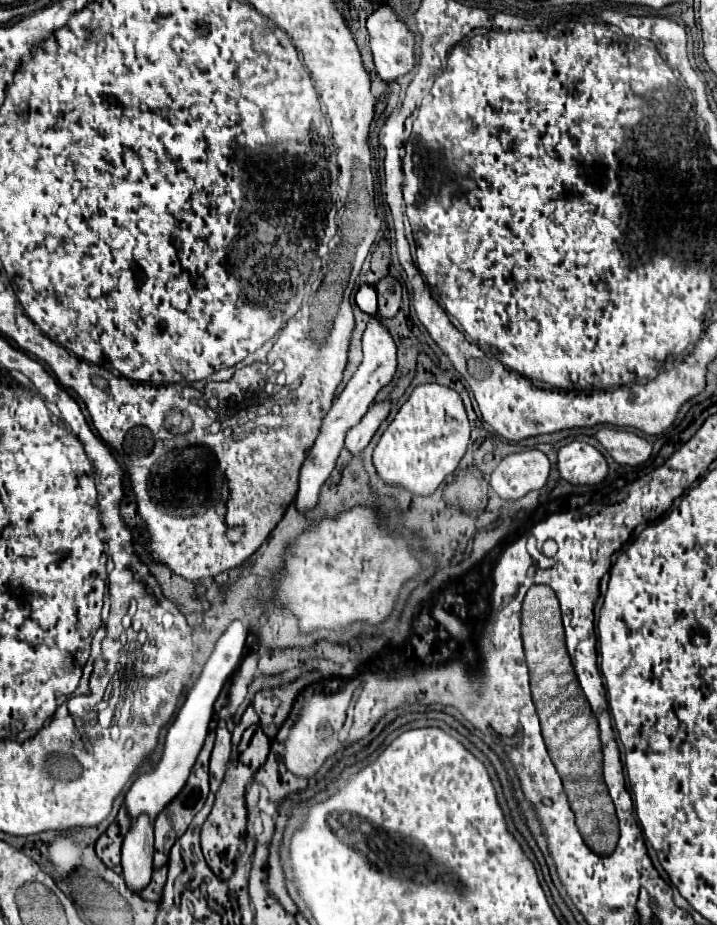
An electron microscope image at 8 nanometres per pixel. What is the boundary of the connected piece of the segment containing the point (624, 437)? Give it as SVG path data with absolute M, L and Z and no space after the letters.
M602 428L596 434L596 438L618 464L638 466L638 464L646 462L652 454L652 443L632 432Z

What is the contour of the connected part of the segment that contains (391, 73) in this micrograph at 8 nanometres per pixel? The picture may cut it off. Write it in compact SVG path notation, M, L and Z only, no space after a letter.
M382 4L378 10L374 10L368 16L368 34L370 34L370 48L374 54L376 72L382 80L392 82L392 80L408 74L414 68L414 64L416 64L414 34L408 30L404 20L400 20L398 14L388 4Z

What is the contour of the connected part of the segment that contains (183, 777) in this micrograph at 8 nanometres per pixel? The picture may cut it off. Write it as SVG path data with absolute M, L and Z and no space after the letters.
M236 620L236 622L232 622L228 626L228 630L218 640L218 644L216 644L208 664L204 666L198 682L188 692L186 702L180 708L174 724L168 728L166 742L164 742L164 752L162 752L162 758L160 758L158 766L152 772L146 772L146 774L138 776L138 780L132 784L132 788L124 796L124 808L128 810L128 816L130 816L132 822L138 816L142 816L142 814L146 814L150 818L150 822L154 822L158 812L162 812L162 808L166 808L166 804L174 796L178 796L178 792L186 786L190 770L192 770L192 766L196 762L196 756L202 750L204 738L208 734L208 724L210 724L210 718L212 718L214 702L216 702L224 682L228 680L228 676L240 664L240 658L242 658L242 652L244 652L244 644L246 644L246 636L248 636L246 628L242 626L242 622Z

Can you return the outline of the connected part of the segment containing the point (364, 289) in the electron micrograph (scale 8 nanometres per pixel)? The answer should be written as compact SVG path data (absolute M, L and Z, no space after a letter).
M362 284L356 292L356 304L362 312L372 316L372 312L376 312L376 288L372 284Z

